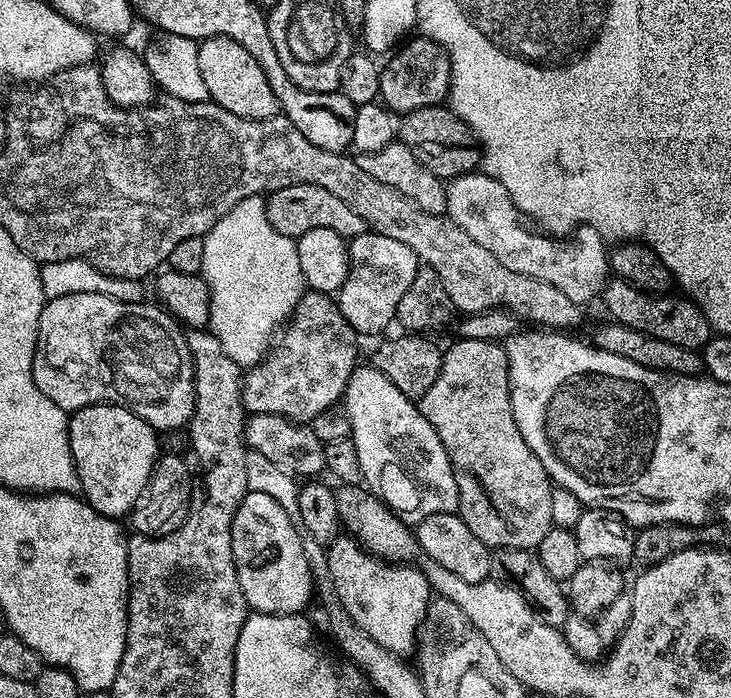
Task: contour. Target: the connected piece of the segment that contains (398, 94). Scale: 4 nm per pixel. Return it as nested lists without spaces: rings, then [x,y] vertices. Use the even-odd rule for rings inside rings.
[[[425,36],[409,39],[401,45],[388,59],[388,64],[384,64],[380,73],[380,95],[381,101],[389,111],[396,114],[412,112],[414,109],[437,107],[448,97],[449,82],[452,77],[452,67],[449,64],[448,52],[440,44],[433,42]]]

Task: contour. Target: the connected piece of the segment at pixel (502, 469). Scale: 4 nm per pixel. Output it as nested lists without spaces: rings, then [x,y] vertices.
[[[460,338],[457,341],[457,344],[452,344],[449,348],[445,347],[443,349],[442,370],[438,370],[438,378],[434,378],[434,386],[430,386],[430,390],[426,390],[426,394],[420,397],[418,401],[420,413],[424,415],[426,422],[430,422],[430,426],[434,426],[434,430],[450,458],[450,466],[454,470],[454,482],[458,482],[458,498],[460,499],[458,514],[464,519],[466,526],[470,526],[470,530],[474,530],[474,535],[490,550],[498,548],[535,550],[542,542],[542,538],[546,538],[546,534],[554,527],[550,518],[550,494],[554,485],[548,479],[542,462],[538,462],[534,450],[530,450],[530,446],[526,446],[526,442],[514,422],[514,410],[510,402],[512,387],[508,384],[508,359],[504,353],[504,345],[495,340],[466,340]]]

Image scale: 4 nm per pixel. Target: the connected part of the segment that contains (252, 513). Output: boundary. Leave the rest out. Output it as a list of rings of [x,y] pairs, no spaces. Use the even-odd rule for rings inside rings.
[[[256,490],[244,495],[234,514],[230,530],[234,566],[238,586],[242,586],[242,594],[252,612],[279,616],[300,614],[305,611],[308,599],[313,599],[310,557],[304,553],[305,541],[297,521],[290,512],[289,516],[270,493]]]

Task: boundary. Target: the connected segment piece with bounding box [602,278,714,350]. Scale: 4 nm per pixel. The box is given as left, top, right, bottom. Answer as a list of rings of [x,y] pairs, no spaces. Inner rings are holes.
[[[609,279],[602,289],[602,301],[608,307],[613,321],[625,324],[642,334],[650,334],[654,338],[662,338],[662,342],[674,342],[674,346],[682,346],[693,350],[703,349],[704,343],[712,339],[714,329],[712,323],[704,317],[698,305],[683,295],[653,294],[640,292],[625,280]]]

